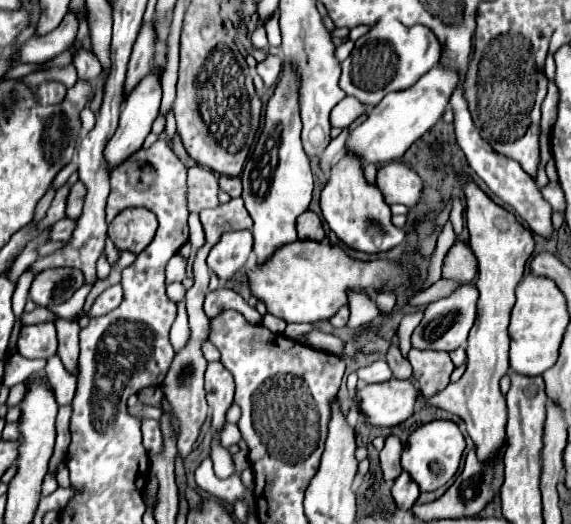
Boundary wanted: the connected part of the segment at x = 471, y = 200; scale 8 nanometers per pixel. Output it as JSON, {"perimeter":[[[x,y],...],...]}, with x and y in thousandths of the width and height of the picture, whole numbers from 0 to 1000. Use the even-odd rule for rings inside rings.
{"perimeter":[[[818,342],[814,349],[814,380],[818,429],[825,448],[821,460],[839,498],[839,578],[835,613],[818,651],[818,704],[800,731],[786,731],[776,746],[762,750],[751,761],[734,750],[730,765],[804,792],[818,811],[818,826],[832,842],[835,872],[863,872],[863,865],[870,865],[870,853],[881,849],[888,811],[888,773],[881,750],[874,746],[874,723],[891,708],[891,601],[902,578],[902,548],[916,529],[923,494],[933,487],[937,460],[930,452],[930,441],[919,437],[898,406],[863,387],[825,342]]]}

